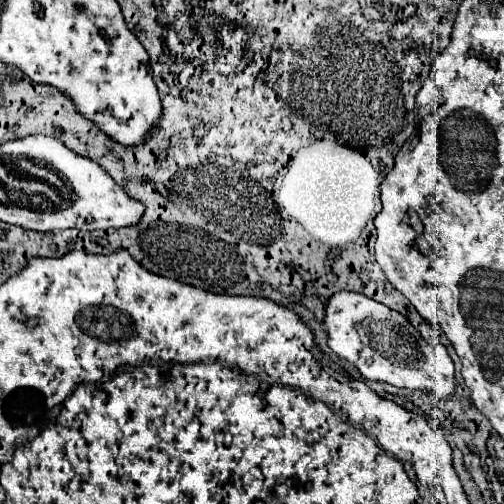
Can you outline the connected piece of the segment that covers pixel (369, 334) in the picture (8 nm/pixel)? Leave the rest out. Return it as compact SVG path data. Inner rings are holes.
M338 291L326 299L322 323L328 333L328 347L340 359L350 361L364 379L406 389L428 389L436 399L454 393L454 363L446 347L426 341L402 313L388 305L356 291Z

